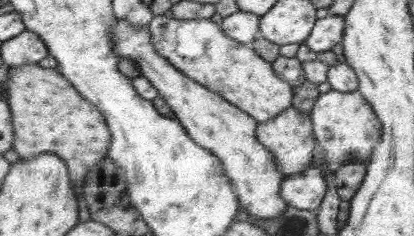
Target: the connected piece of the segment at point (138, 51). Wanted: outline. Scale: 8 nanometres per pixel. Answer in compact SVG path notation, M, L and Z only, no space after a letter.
M117 19L115 25L115 50L122 58L133 58L141 66L141 75L149 78L161 92L161 96L171 104L175 116L186 125L187 131L195 141L216 154L225 167L226 175L237 192L238 207L243 207L252 217L271 219L279 217L289 207L282 197L282 184L286 174L278 169L274 153L263 146L257 138L258 121L246 110L239 109L226 98L207 89L195 78L173 65L167 57L155 49L151 25L135 27L131 21Z

